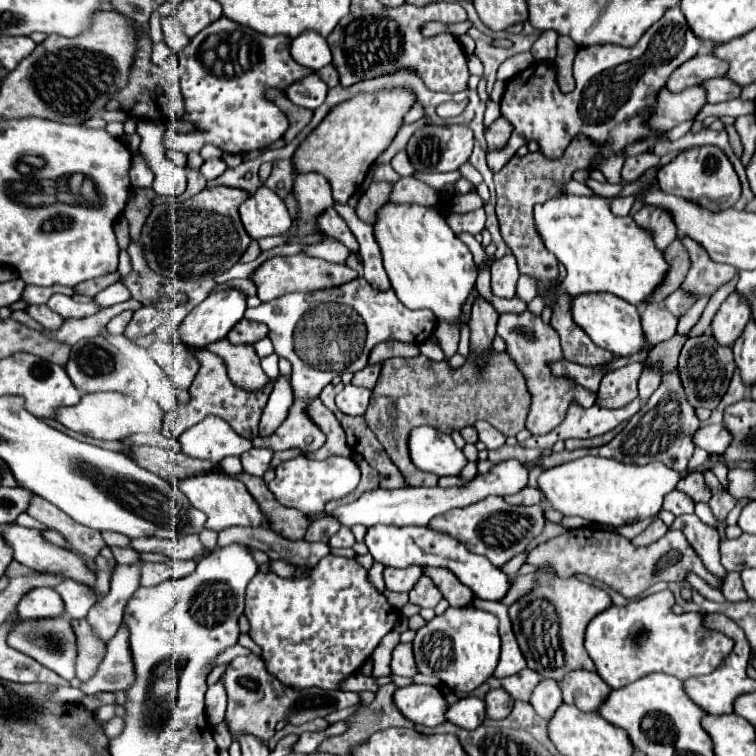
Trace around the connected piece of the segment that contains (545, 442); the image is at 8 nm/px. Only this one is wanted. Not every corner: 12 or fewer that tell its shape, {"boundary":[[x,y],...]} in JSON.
{"boundary":[[640,398],[606,410],[572,402],[564,422],[522,446],[544,450],[558,440],[600,436],[630,420]]}

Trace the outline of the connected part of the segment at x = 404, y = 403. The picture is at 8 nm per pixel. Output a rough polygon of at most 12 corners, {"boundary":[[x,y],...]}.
{"boundary":[[506,352],[484,374],[388,358],[364,414],[408,486],[406,454],[414,426],[526,428],[532,394]]}

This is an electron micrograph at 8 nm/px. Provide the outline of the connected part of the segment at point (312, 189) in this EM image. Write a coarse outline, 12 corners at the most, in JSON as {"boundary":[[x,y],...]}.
{"boundary":[[318,172],[298,174],[294,194],[302,218],[316,228],[316,214],[334,204]]}

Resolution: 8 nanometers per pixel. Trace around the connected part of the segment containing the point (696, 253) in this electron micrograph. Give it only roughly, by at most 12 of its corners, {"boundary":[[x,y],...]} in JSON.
{"boundary":[[680,240],[692,258],[682,288],[714,294],[736,268],[714,262],[698,242]]}

